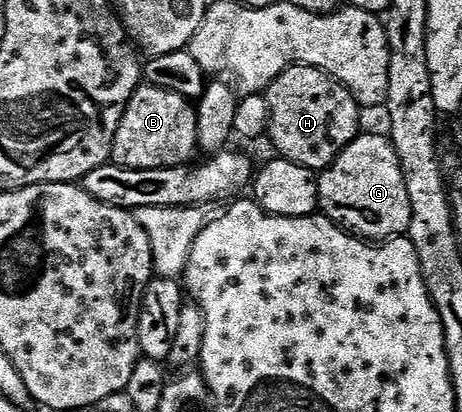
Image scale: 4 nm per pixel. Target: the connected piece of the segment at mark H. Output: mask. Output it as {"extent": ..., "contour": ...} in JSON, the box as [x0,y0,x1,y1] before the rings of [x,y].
{"extent":[266,64,362,170],"contour":[[[294,64],[286,69],[269,86],[266,93],[268,105],[270,106],[270,122],[268,123],[267,135],[272,136],[272,144],[277,148],[279,155],[290,162],[298,162],[302,166],[313,170],[323,170],[329,168],[350,146],[350,142],[361,135],[360,115],[362,109],[348,89],[333,78],[328,76],[320,68],[311,68],[305,64]]]}

